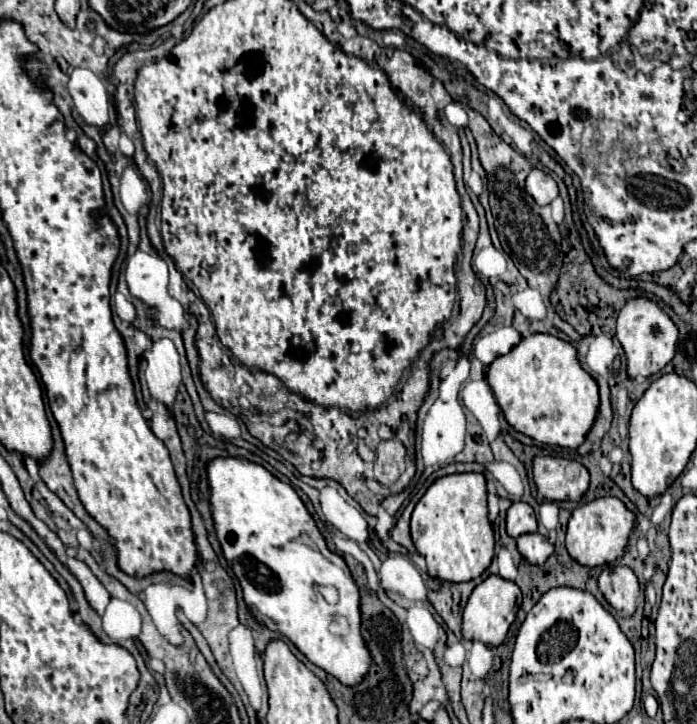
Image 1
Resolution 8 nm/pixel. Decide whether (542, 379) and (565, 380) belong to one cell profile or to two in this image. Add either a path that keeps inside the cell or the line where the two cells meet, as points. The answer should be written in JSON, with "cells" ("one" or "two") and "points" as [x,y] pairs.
{"cells":"one","points":[[553,385]]}

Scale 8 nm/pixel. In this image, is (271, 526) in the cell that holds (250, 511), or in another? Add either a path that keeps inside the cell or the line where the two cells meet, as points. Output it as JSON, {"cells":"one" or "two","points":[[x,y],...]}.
{"cells":"one","points":[[262,519]]}

